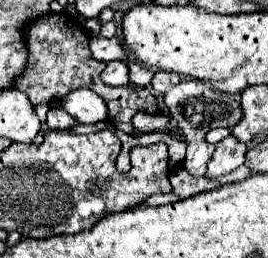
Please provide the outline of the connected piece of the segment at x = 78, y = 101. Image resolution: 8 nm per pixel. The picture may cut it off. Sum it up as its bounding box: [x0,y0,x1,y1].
[63,89,107,123]

